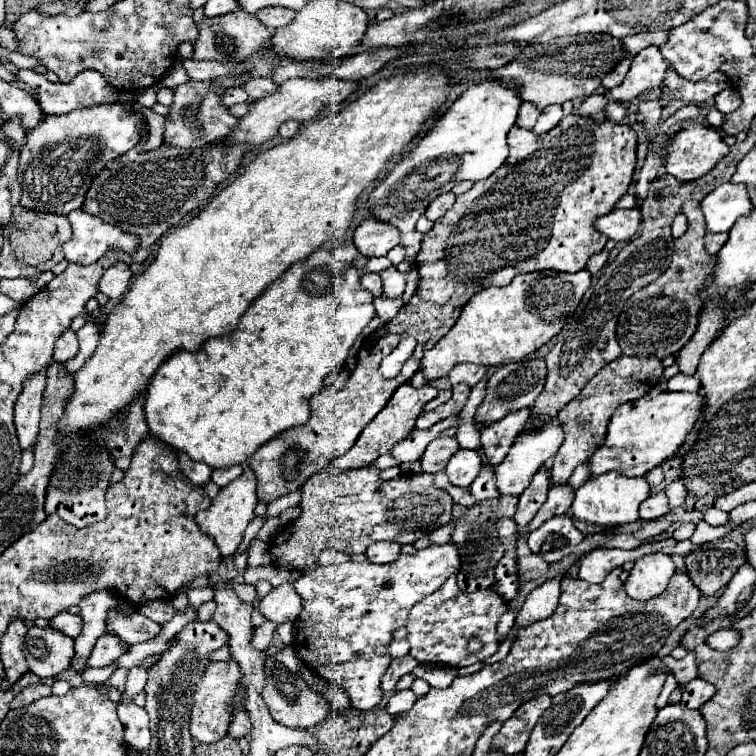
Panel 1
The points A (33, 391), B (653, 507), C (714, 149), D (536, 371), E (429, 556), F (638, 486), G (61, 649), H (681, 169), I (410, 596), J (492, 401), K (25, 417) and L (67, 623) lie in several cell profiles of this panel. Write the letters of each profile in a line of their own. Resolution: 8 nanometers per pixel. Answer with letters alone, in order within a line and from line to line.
A K
B
C H
D J
E I
F
G
L

